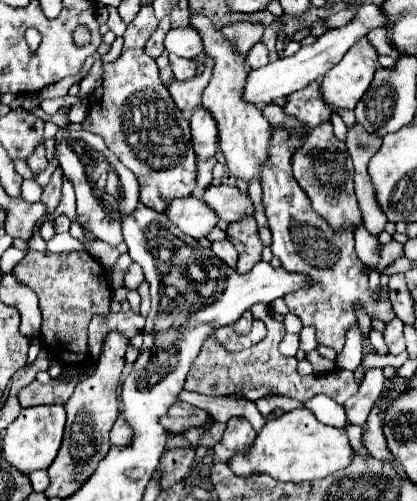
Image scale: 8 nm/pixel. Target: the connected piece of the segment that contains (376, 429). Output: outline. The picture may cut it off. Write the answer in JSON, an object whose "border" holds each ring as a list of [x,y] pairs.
{"border":[[[377,408],[371,410],[369,420],[367,420],[367,434],[363,436],[363,446],[373,454],[379,456],[381,460],[393,460],[393,454],[389,452],[387,444],[385,444],[385,436],[381,432],[381,418],[377,416]]]}

